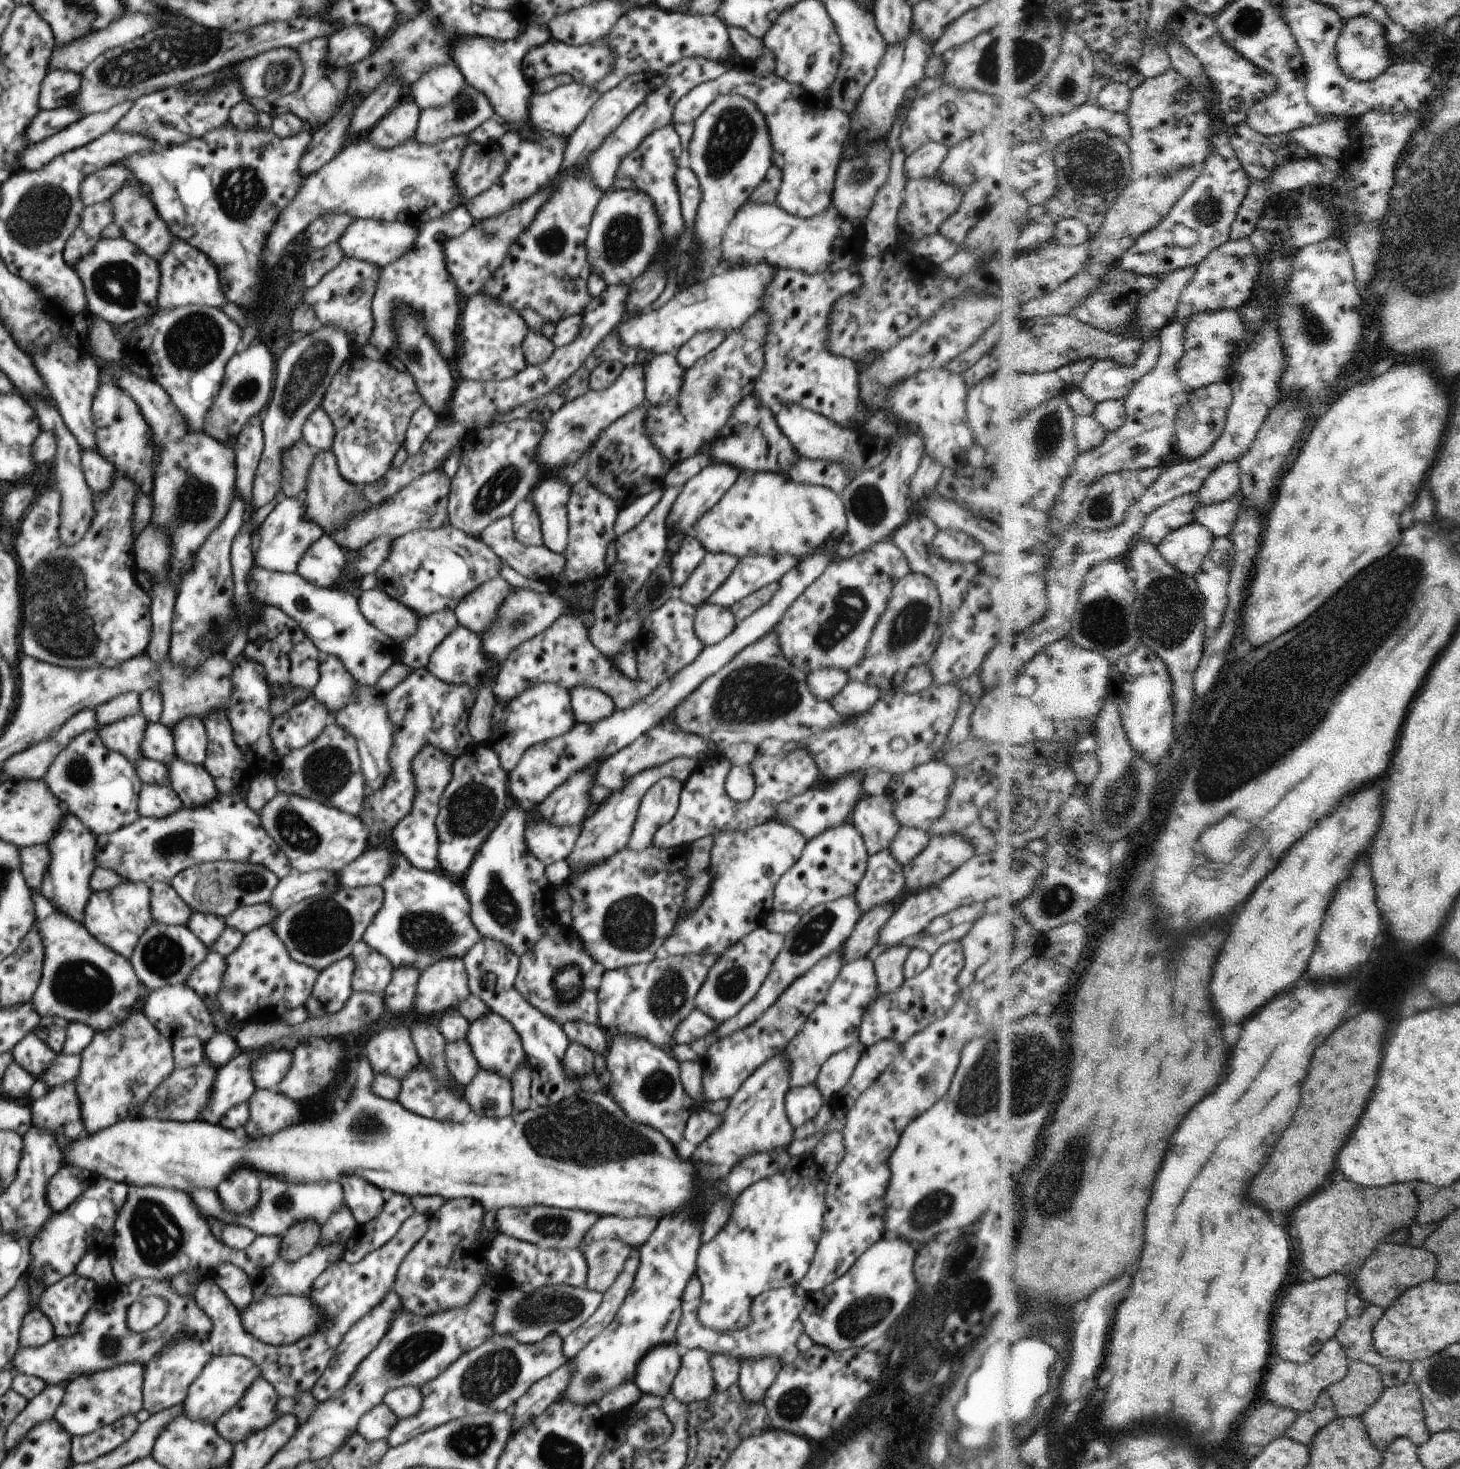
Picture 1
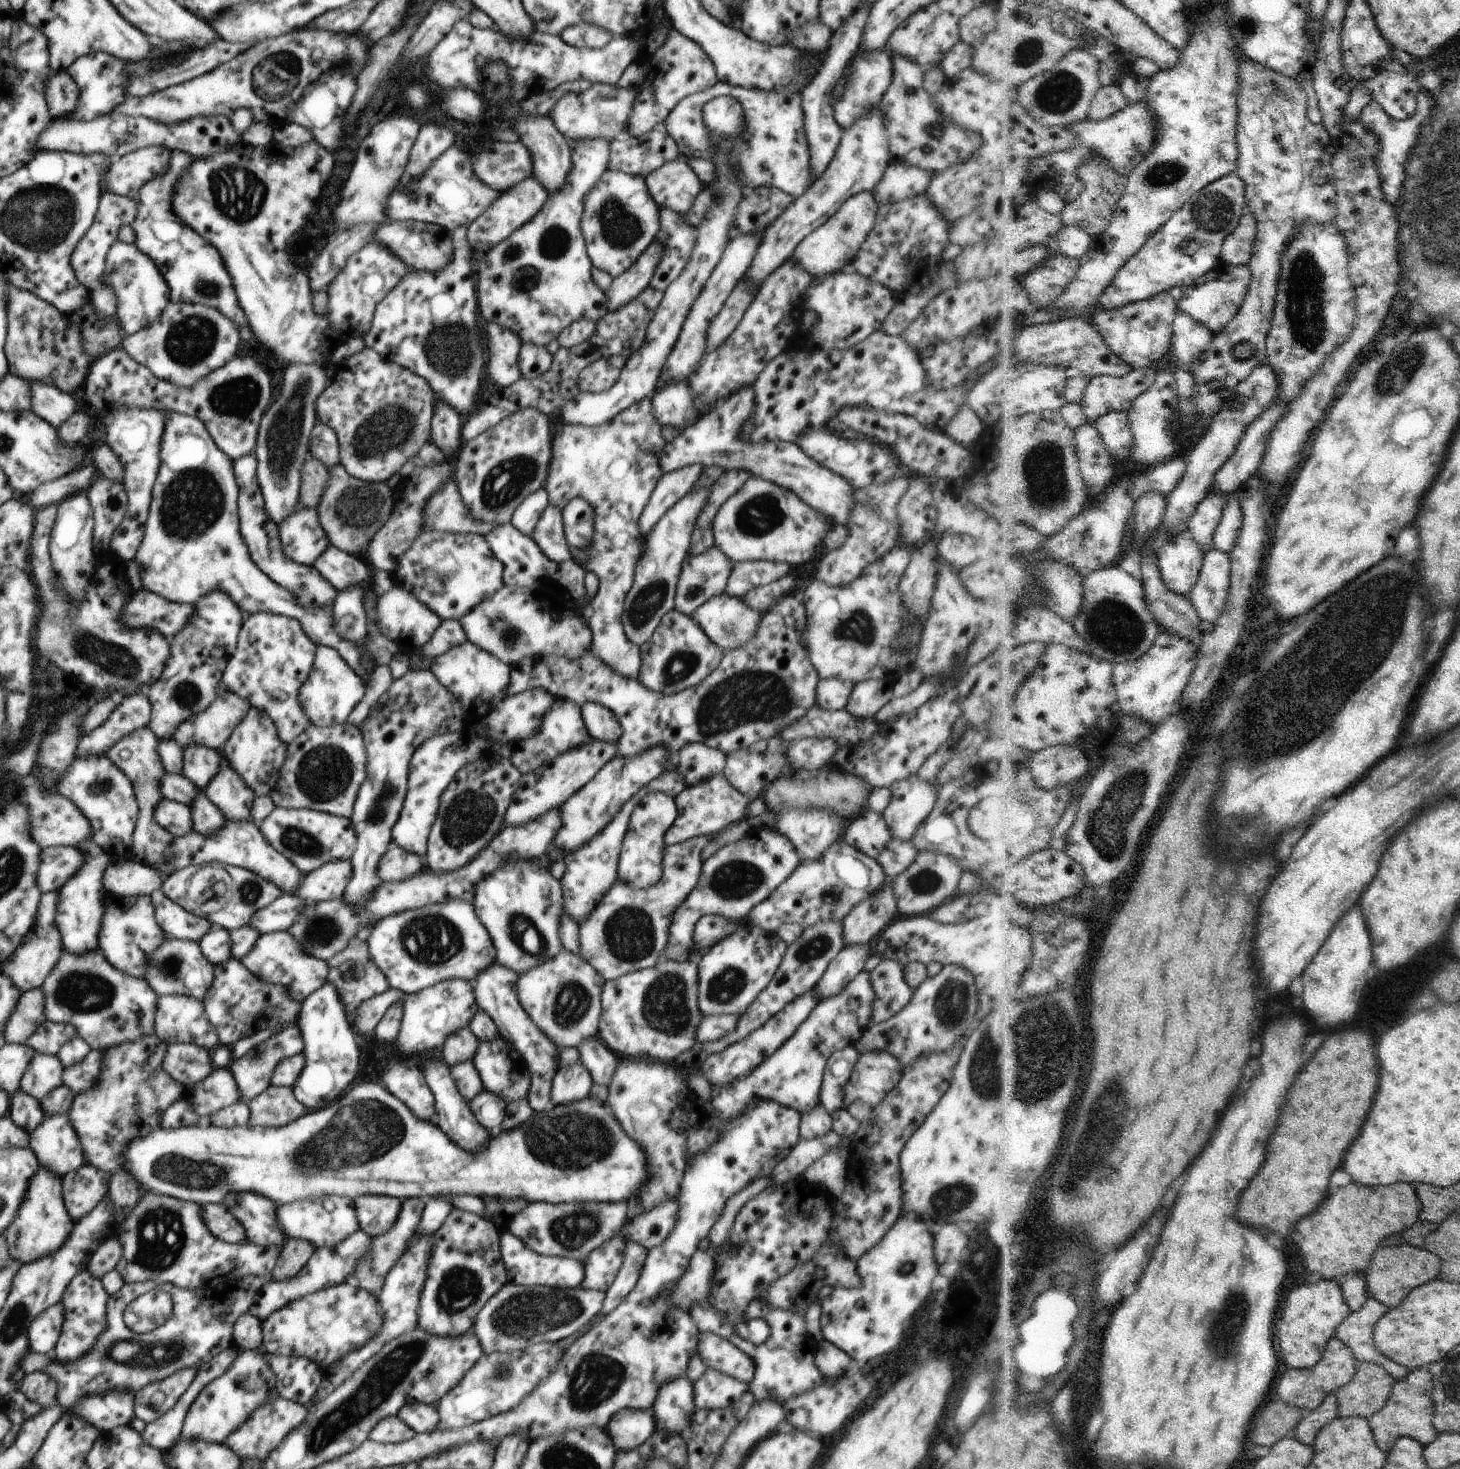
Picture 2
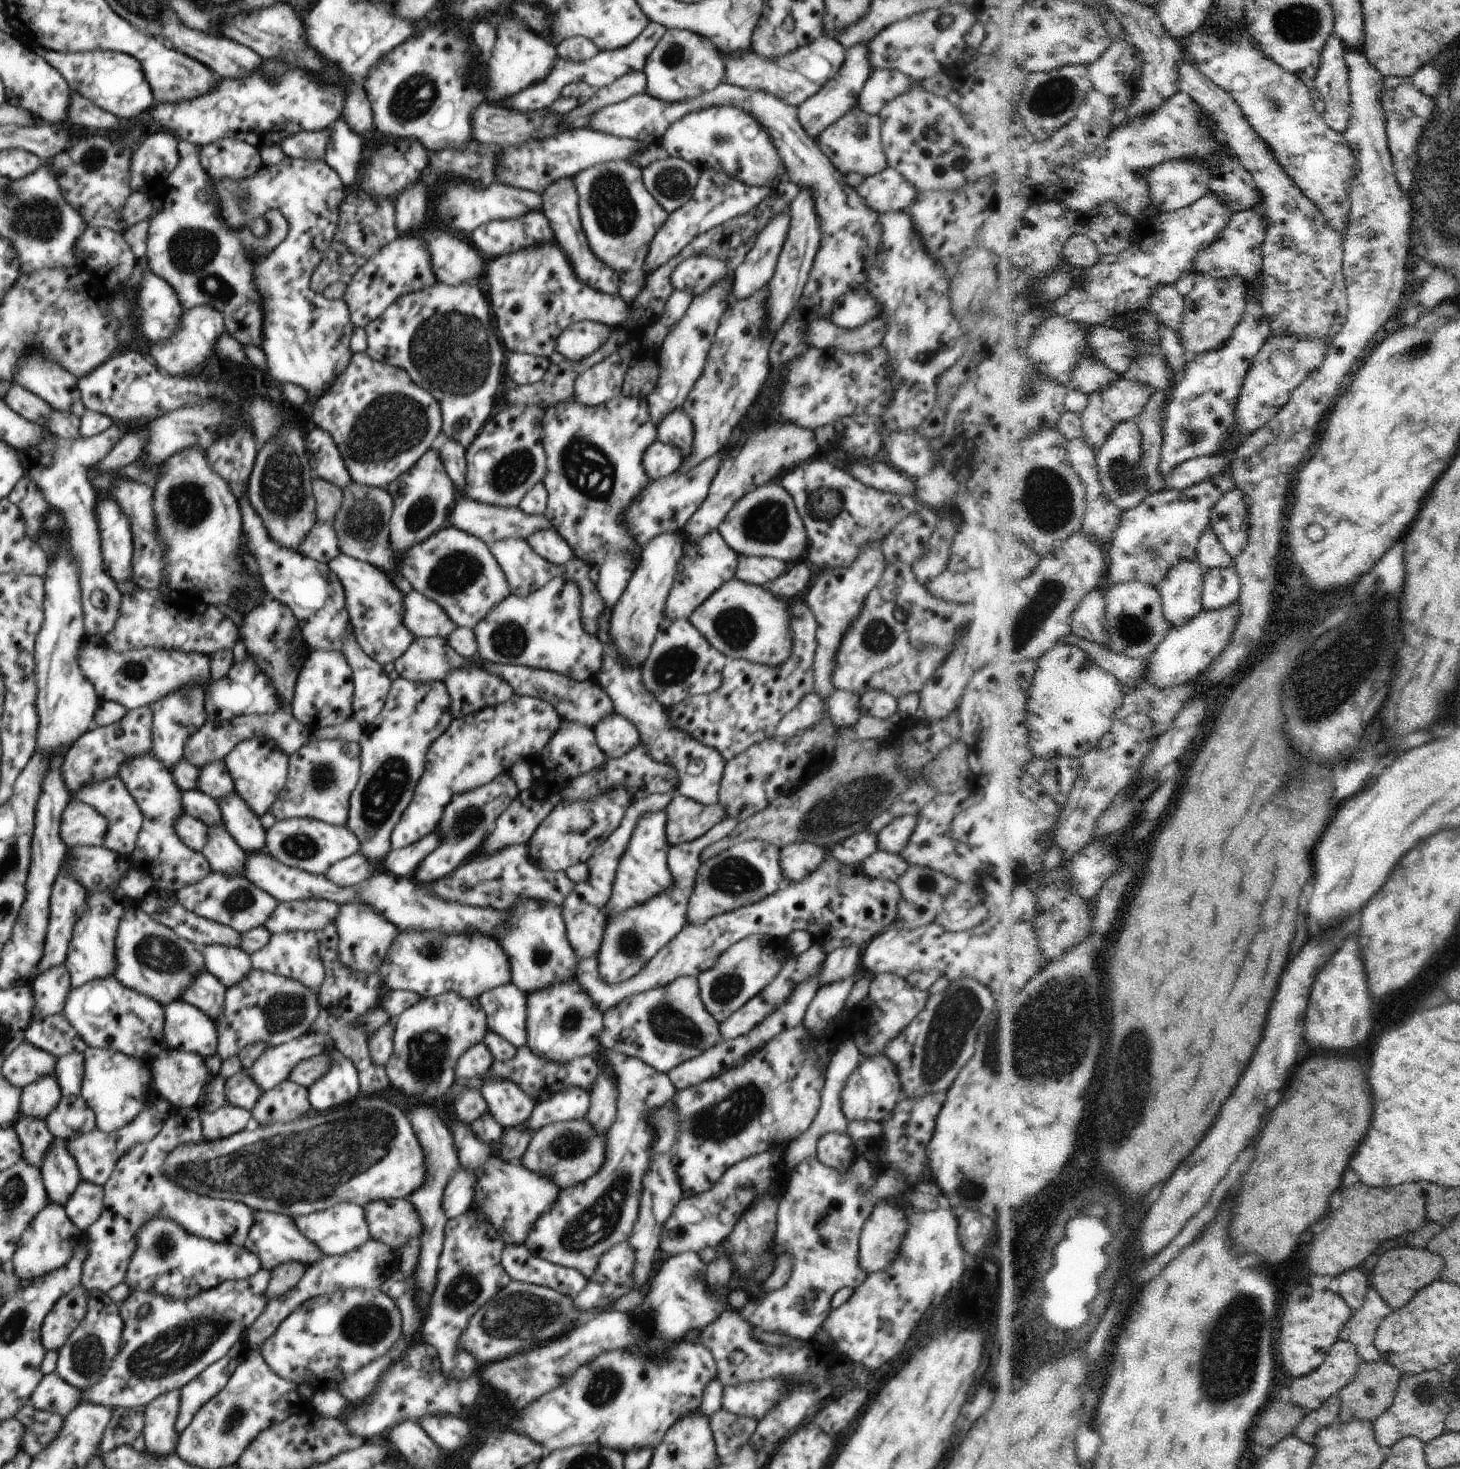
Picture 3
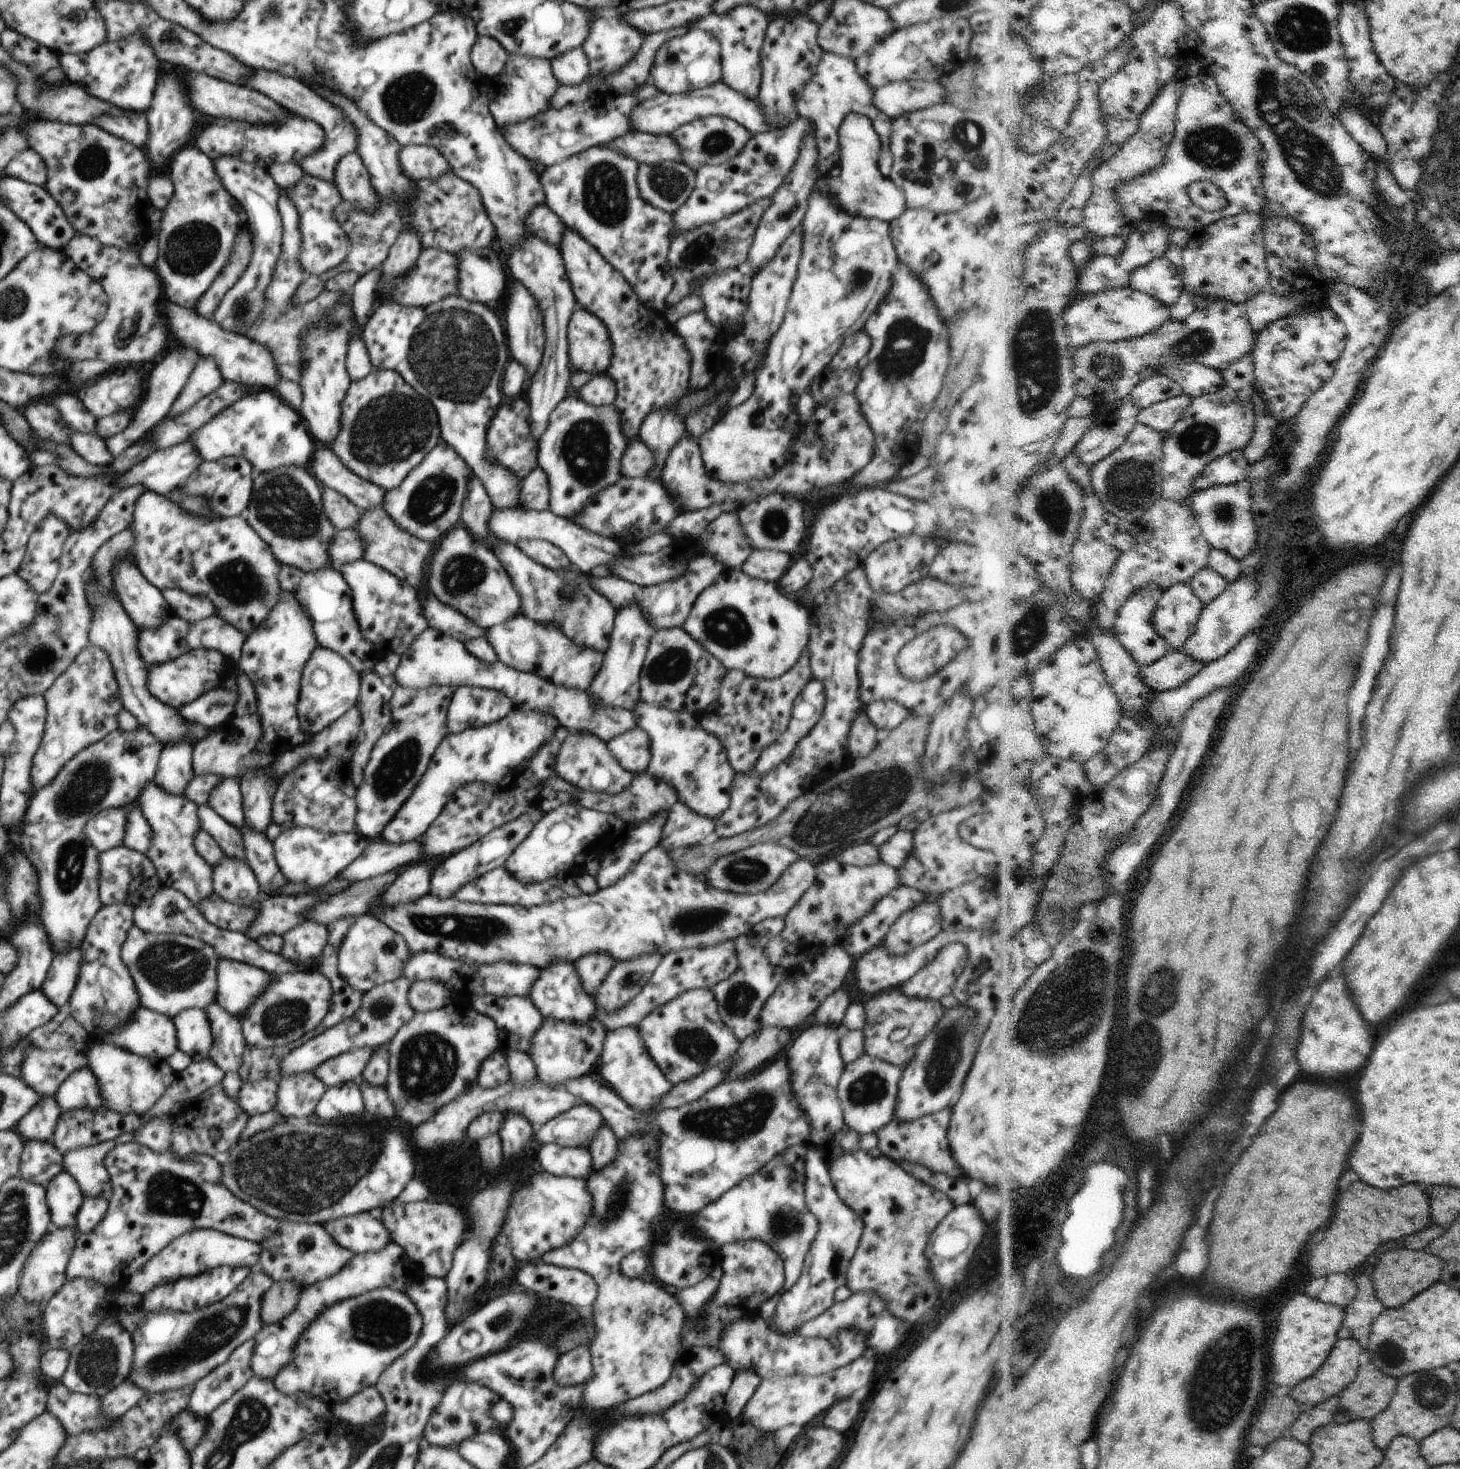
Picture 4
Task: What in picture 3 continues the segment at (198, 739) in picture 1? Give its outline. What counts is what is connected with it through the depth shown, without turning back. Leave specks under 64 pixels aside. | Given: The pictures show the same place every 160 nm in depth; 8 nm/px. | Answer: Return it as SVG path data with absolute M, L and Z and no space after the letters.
M224 762L208 763L201 767L199 790L216 801L235 792L234 781Z

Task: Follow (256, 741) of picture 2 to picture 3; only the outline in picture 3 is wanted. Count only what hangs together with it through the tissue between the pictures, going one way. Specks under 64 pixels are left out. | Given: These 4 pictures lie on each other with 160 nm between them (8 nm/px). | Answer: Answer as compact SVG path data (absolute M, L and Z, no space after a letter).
M257 735L256 738L238 743L225 756L224 763L234 781L235 792L258 818L266 814L286 784L289 756L280 751L272 739Z

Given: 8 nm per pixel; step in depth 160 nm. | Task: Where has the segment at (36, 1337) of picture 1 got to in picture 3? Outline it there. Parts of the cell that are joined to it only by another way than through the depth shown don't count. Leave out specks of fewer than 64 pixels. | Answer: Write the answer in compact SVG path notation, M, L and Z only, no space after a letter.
M81 1284L61 1296L41 1326L41 1343L47 1351L59 1351L87 1317L89 1292Z

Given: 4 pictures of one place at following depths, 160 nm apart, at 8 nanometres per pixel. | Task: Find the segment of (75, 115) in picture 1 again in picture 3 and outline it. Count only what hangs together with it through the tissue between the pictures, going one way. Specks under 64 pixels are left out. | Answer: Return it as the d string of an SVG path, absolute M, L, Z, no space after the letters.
M31 44L30 48L48 64L58 69L74 92L94 101L94 104L106 112L114 113L119 119L136 118L155 106L150 84L140 68L141 62L131 54L104 49L94 49L85 53L61 53L46 50L38 44Z

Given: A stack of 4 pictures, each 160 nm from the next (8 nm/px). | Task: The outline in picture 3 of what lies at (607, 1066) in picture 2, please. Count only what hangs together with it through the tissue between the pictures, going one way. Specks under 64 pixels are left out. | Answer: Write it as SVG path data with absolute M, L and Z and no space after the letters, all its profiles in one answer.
M602 1072L590 1092L590 1112L586 1114L586 1120L600 1136L604 1136L616 1120L616 1096L614 1080Z

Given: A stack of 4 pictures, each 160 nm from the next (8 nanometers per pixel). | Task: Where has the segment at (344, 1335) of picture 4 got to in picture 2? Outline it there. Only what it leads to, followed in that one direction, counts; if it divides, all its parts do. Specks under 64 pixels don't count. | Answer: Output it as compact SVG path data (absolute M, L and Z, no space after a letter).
M346 1282L299 1298L263 1320L263 1348L268 1355L306 1357L322 1370L368 1344L383 1325L378 1296Z

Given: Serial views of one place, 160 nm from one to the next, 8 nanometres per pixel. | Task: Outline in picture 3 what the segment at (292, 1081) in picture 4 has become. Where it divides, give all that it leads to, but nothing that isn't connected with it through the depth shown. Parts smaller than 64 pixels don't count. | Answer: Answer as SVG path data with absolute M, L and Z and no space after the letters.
M286 1080L260 1095L251 1116L260 1125L295 1121L313 1113L308 1095L309 1090L305 1086Z

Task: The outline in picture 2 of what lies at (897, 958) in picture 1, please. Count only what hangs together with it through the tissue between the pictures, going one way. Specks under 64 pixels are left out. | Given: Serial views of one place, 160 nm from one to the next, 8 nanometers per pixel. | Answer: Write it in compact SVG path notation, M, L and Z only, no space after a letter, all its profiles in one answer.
M882 959L870 973L875 994L870 1024L887 1021L910 1002L914 990L905 981L903 968L892 959Z

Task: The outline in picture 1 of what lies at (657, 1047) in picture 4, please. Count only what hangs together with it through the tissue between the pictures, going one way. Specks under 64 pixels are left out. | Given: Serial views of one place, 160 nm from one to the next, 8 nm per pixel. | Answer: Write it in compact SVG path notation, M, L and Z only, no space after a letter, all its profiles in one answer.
M685 954L654 959L647 965L640 963L631 967L622 967L613 971L604 971L598 989L599 1024L606 1028L612 1036L634 1036L643 1038L662 1048L672 1048L673 1034L677 1026L695 1009L695 998L708 971L721 954Z

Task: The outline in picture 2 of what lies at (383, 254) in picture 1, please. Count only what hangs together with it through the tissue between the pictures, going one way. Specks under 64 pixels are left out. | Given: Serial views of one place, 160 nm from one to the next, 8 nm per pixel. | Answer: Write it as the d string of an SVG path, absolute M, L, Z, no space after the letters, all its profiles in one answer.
M384 221L378 224L379 228L372 241L378 241L381 245L387 246L393 252L393 255L399 256L407 264L410 270L418 269L419 271L435 273L444 270L453 259L453 240L450 238L450 232L441 226L422 221Z

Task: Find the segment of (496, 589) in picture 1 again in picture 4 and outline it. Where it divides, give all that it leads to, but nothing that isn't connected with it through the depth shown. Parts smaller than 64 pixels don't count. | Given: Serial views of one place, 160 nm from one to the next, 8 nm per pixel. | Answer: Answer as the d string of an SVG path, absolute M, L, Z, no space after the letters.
M521 612L506 622L490 627L484 638L506 666L525 673L537 674L559 687L572 686L572 690L588 690L602 664L602 654L576 646L572 640L560 634L555 625L543 625L525 617Z

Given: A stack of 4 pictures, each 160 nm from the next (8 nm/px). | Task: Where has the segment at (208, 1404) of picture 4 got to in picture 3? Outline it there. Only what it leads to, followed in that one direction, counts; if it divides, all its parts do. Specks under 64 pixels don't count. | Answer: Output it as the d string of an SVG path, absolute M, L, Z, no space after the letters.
M238 1340L224 1358L205 1368L196 1378L181 1388L179 1413L175 1424L179 1433L184 1432L204 1403L226 1386L236 1367L249 1353L250 1348L246 1340Z

